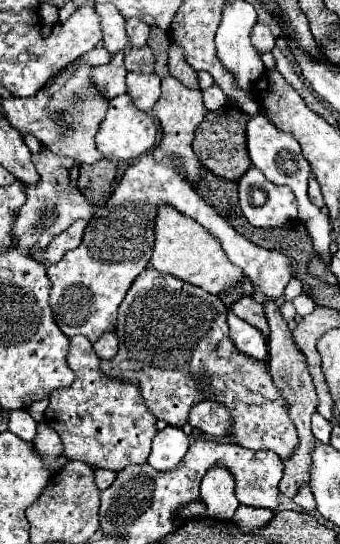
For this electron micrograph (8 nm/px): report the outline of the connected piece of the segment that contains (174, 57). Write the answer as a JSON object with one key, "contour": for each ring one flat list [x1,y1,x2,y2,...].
{"contour":[[171,41,171,45,169,45,169,73,171,73,171,77,179,79,189,89,199,87,193,67,189,63,185,63,185,59,183,59,183,47,179,47,175,41]]}

